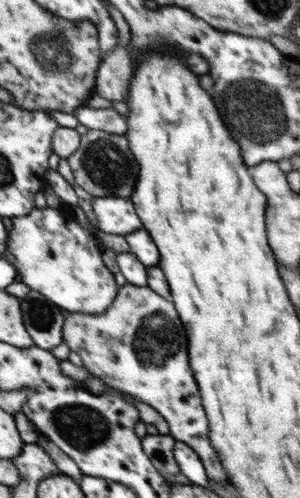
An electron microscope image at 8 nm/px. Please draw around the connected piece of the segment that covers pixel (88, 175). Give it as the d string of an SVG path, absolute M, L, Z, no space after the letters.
M88 130L81 136L78 150L68 158L72 174L78 186L95 197L131 198L138 181L138 162L130 152L124 135L116 135L102 130Z

